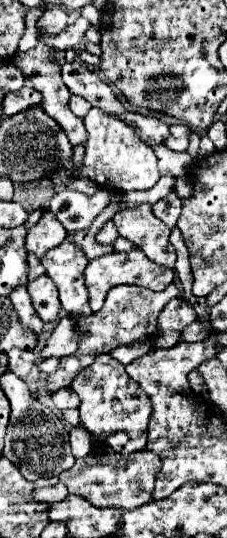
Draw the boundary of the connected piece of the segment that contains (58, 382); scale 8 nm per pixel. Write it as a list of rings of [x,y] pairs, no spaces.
[[[117,285],[117,287],[113,287],[107,293],[103,309],[89,315],[89,317],[83,317],[83,321],[79,321],[79,325],[81,325],[79,327],[79,349],[73,355],[67,355],[67,357],[61,359],[59,369],[53,375],[49,375],[49,379],[47,379],[47,389],[57,391],[59,387],[71,385],[75,375],[79,371],[83,371],[87,365],[91,365],[99,353],[109,353],[115,347],[131,345],[131,343],[137,343],[141,339],[149,339],[157,331],[159,311],[173,297],[177,297],[177,293],[179,293],[179,289],[175,285],[169,285],[159,293],[155,293],[151,289],[137,287],[137,285]]]

